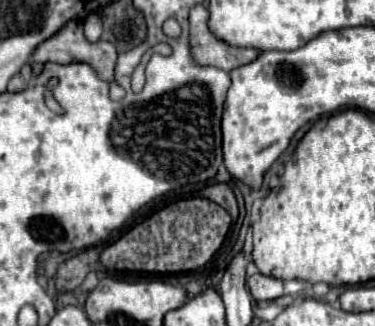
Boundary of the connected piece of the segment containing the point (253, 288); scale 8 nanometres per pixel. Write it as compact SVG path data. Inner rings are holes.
M264 274L250 276L248 288L256 300L276 300L282 296L282 280Z

